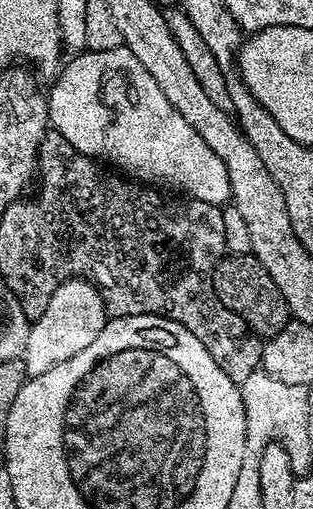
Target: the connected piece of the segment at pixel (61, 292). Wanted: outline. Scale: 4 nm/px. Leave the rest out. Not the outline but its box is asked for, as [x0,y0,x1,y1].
[22,278,108,378]

